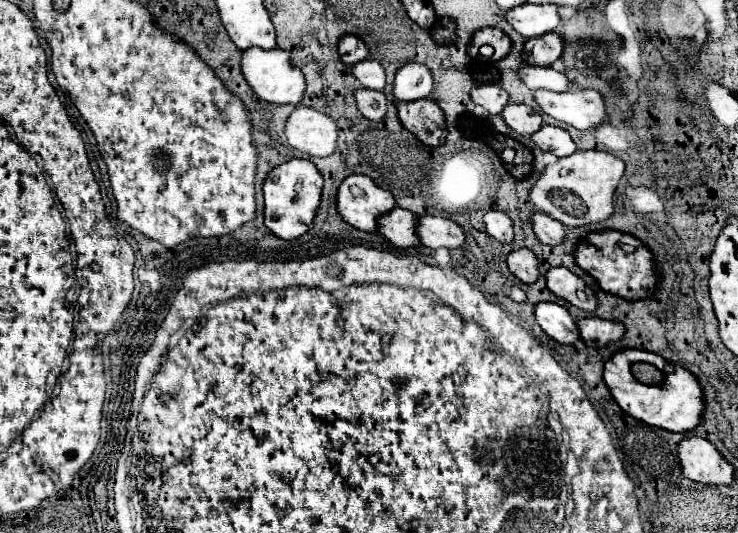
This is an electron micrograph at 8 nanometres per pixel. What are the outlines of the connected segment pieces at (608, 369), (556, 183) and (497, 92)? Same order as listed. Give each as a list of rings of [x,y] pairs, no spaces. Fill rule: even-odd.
[[[623,348],[605,362],[603,378],[605,378],[605,384],[609,386],[615,402],[621,406],[621,410],[649,426],[659,426],[669,432],[689,432],[689,430],[695,430],[703,422],[705,394],[703,394],[703,386],[701,386],[699,378],[693,372],[689,372],[687,368],[667,362],[659,354],[653,354],[647,350],[637,350],[637,348]],[[635,362],[653,364],[655,368],[659,368],[663,372],[665,382],[661,386],[641,384],[631,372],[631,366]]]
[[[577,150],[567,158],[547,166],[537,184],[531,188],[533,204],[571,228],[603,222],[613,216],[613,196],[625,174],[625,162],[605,150]]]
[[[497,84],[477,86],[471,92],[471,98],[473,98],[475,104],[483,106],[489,114],[501,114],[505,110],[505,106],[509,104],[509,94]]]

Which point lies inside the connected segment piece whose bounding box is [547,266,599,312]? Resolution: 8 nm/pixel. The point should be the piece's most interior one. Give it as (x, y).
(561, 281)

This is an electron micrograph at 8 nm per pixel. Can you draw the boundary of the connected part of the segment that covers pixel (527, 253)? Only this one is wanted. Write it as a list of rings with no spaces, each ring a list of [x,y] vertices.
[[[529,248],[513,250],[507,254],[507,266],[525,284],[533,284],[539,278],[539,260]]]

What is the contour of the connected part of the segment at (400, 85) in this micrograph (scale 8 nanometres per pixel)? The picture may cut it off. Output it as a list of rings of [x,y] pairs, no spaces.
[[[407,62],[395,74],[395,88],[393,96],[401,102],[421,100],[433,92],[435,80],[431,70],[421,62]]]

